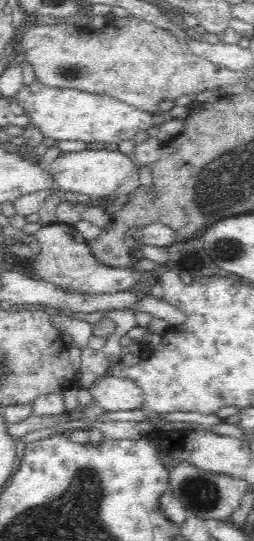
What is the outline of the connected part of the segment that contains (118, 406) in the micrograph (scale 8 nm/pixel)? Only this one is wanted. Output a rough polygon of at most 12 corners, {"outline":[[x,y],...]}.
{"outline":[[107,374],[88,391],[104,412],[141,408],[142,389]]}

